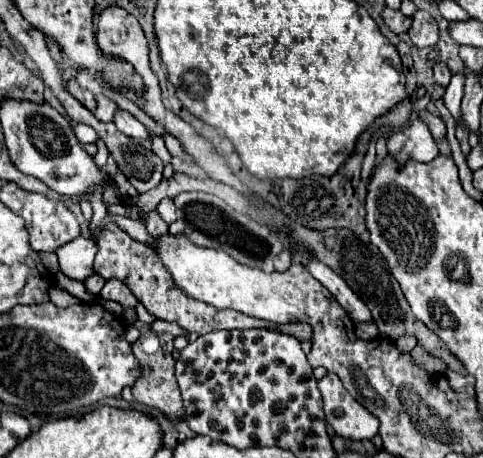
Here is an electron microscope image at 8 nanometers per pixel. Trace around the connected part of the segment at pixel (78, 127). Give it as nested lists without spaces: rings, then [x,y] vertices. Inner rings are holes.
[[[76,123],[76,125],[74,125],[74,133],[76,133],[76,137],[80,139],[82,145],[86,145],[86,143],[96,143],[96,139],[98,139],[96,131],[94,131],[90,125],[84,125],[84,123]]]

